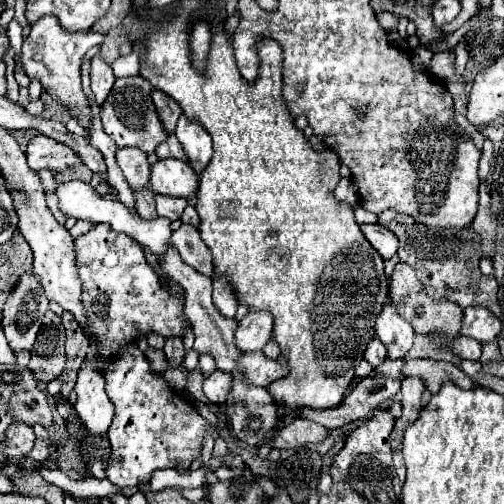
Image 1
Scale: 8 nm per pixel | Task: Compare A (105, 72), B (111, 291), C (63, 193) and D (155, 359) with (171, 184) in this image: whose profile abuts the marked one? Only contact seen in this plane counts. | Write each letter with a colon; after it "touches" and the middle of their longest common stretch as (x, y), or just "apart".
A: apart
B: apart
C: apart
D: apart

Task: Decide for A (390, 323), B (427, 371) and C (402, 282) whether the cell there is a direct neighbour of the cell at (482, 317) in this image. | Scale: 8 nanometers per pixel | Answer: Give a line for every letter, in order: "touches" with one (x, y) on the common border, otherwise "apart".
A: apart
B: apart
C: touches (461, 321)

